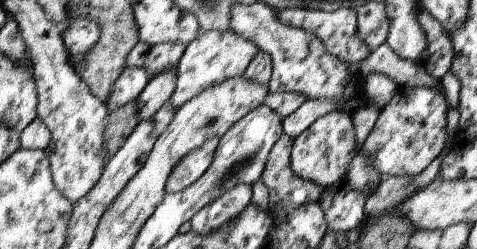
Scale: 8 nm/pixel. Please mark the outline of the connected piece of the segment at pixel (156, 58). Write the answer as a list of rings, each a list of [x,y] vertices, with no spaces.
[[[140,42],[127,57],[125,67],[142,67],[151,76],[177,67],[187,45],[183,42],[149,45]]]

